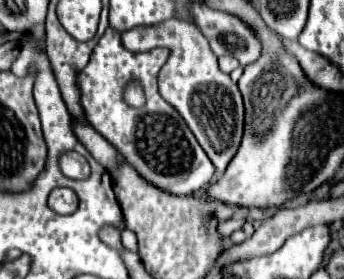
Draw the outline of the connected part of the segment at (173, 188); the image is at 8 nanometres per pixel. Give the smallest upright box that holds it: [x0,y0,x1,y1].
[76,28,214,196]

